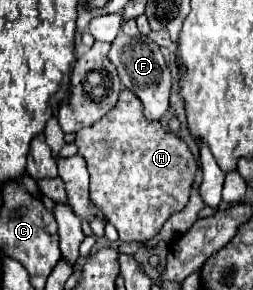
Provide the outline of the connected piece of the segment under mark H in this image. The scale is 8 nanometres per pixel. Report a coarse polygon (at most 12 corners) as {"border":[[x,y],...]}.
{"border":[[122,88],[78,130],[90,198],[120,240],[186,206],[186,142]]}

